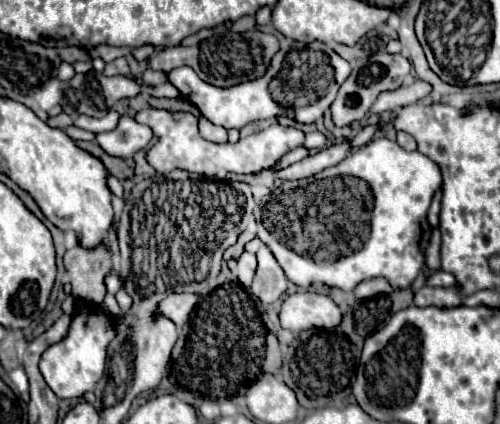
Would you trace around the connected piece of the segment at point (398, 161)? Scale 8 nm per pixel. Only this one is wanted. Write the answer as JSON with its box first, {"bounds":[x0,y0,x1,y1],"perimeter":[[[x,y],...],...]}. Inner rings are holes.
{"bounds":[258,137,442,291],"perimeter":[[[378,137],[372,139],[366,147],[360,147],[358,151],[350,153],[338,165],[324,169],[318,175],[318,179],[338,175],[352,175],[364,179],[374,193],[372,231],[360,251],[334,261],[314,261],[310,257],[302,257],[291,249],[284,248],[284,245],[278,245],[278,241],[274,241],[274,237],[266,229],[258,231],[258,239],[270,247],[276,261],[284,269],[286,277],[298,287],[310,287],[314,283],[319,283],[328,287],[338,287],[342,291],[354,291],[358,283],[368,281],[372,277],[386,277],[394,289],[410,287],[410,283],[416,279],[416,275],[424,265],[424,251],[430,239],[430,225],[426,221],[426,211],[430,207],[432,195],[442,185],[440,167],[434,161],[430,161],[430,157],[418,151],[404,151],[396,141]],[[400,199],[402,199],[402,227],[400,227]]]}

